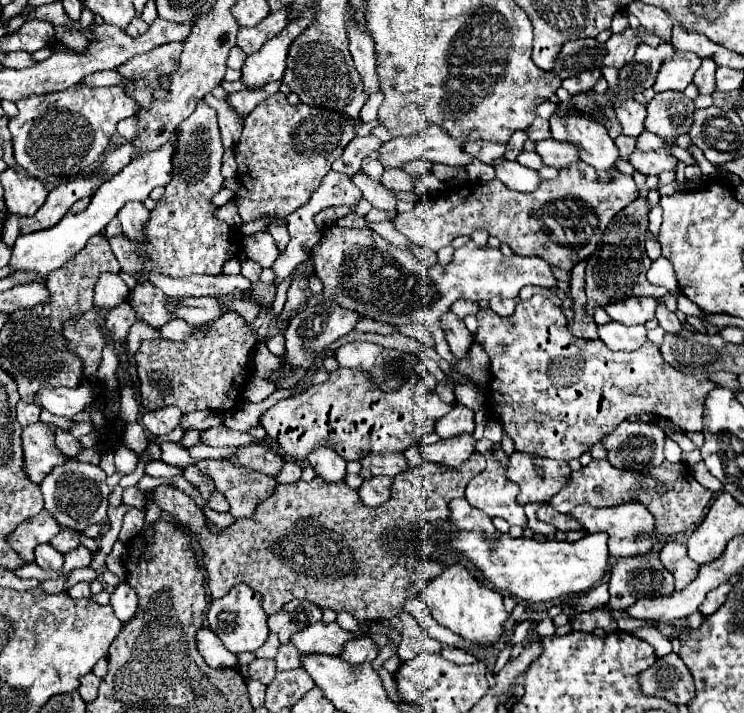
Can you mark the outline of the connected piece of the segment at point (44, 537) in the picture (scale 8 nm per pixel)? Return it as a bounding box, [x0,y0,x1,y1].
[9,509,61,561]

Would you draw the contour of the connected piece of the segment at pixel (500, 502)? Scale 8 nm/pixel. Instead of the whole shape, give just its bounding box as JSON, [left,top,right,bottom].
[465,439,527,527]

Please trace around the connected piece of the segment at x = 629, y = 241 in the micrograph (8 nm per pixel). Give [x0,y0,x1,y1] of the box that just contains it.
[585,197,667,313]

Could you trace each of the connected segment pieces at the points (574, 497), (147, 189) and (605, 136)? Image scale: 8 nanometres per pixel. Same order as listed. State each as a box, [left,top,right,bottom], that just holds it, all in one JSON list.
[[549,459,713,535],[9,137,173,275],[551,117,619,181]]

